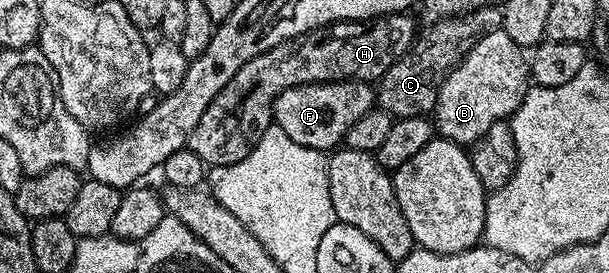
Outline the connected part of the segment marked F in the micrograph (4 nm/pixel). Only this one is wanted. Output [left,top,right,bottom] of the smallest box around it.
[273,80,374,154]

